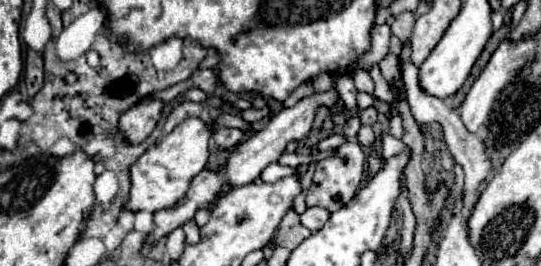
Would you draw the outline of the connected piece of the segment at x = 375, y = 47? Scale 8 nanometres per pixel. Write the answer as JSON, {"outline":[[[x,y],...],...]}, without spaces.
{"outline":[[[388,24],[374,26],[374,30],[372,30],[372,50],[360,56],[354,70],[358,70],[358,68],[368,70],[370,66],[378,64],[388,54],[388,44],[390,44],[390,26]]]}

